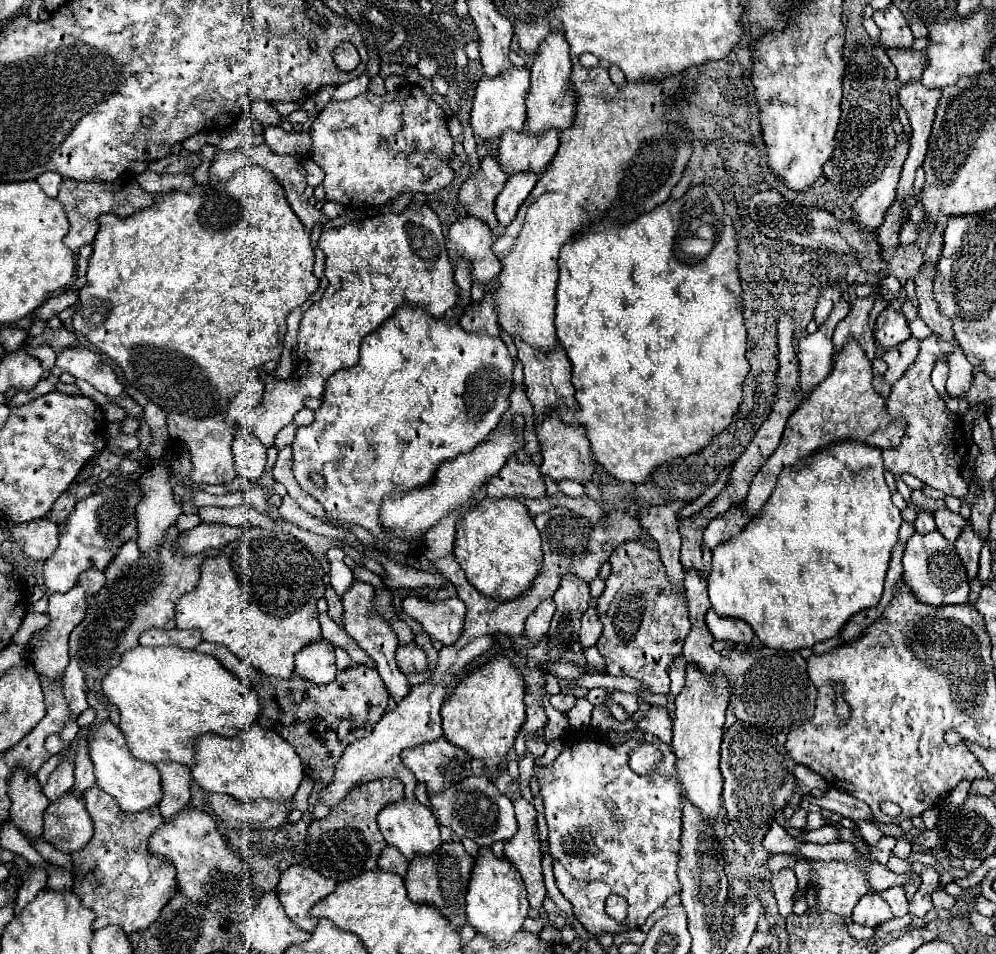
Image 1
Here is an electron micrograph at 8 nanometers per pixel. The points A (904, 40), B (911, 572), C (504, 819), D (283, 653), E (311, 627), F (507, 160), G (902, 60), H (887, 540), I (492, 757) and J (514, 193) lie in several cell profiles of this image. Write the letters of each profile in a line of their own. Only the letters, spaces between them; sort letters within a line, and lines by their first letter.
A
B
C
D E
F
G
H
I
J

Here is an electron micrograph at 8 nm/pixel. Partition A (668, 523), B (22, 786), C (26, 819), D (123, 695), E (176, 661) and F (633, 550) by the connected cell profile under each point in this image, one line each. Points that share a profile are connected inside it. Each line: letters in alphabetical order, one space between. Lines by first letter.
A
B C
D E
F

